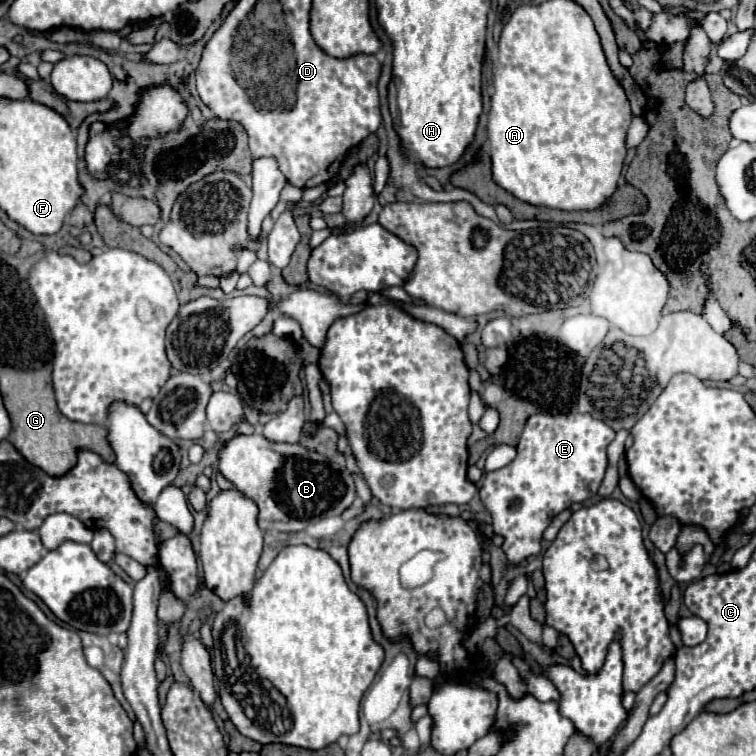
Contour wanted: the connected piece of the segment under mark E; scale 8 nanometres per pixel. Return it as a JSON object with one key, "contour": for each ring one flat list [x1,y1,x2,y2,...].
{"contour":[[533,414,517,444,517,458,507,464,501,470,487,472,481,482,481,500,485,508,491,512,493,518,493,532,503,538,503,552,507,554,509,562,519,564,521,560,529,558,531,554,541,552,541,538,545,528,551,524,551,520,563,512,565,508,571,508,575,502,585,502,597,494,597,488,605,476,607,468,607,454,605,448,615,438,615,432,605,424,593,418,591,414]]}

